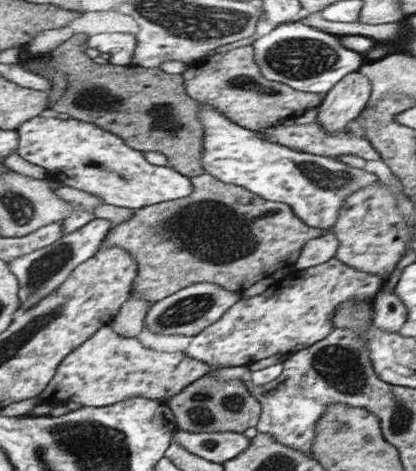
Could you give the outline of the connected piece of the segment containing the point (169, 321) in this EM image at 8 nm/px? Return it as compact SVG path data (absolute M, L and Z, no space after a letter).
M202 282L202 284L188 285L177 290L169 297L164 297L150 304L144 316L144 327L158 334L173 334L195 336L207 326L214 325L222 315L226 314L241 298L241 291L229 291L219 287L216 283Z

